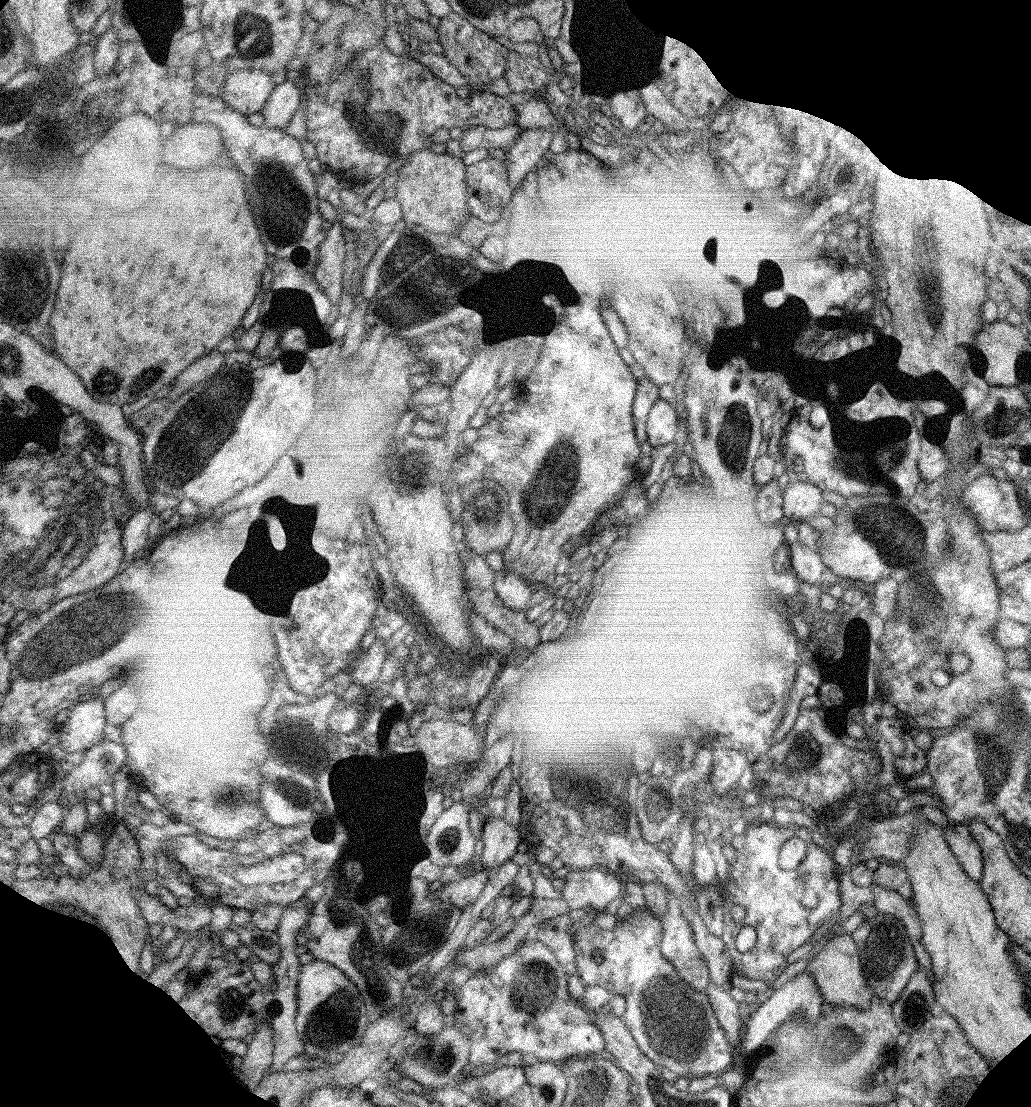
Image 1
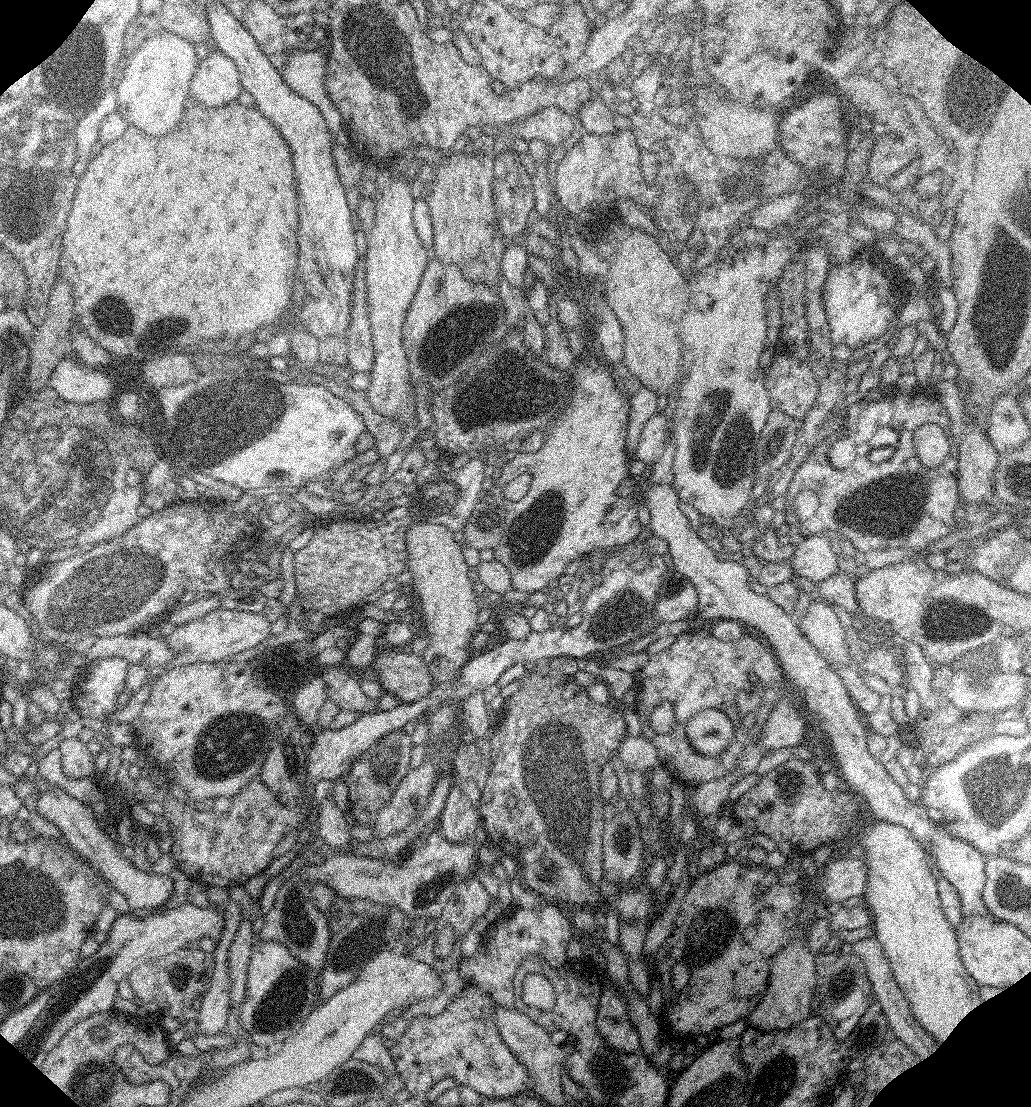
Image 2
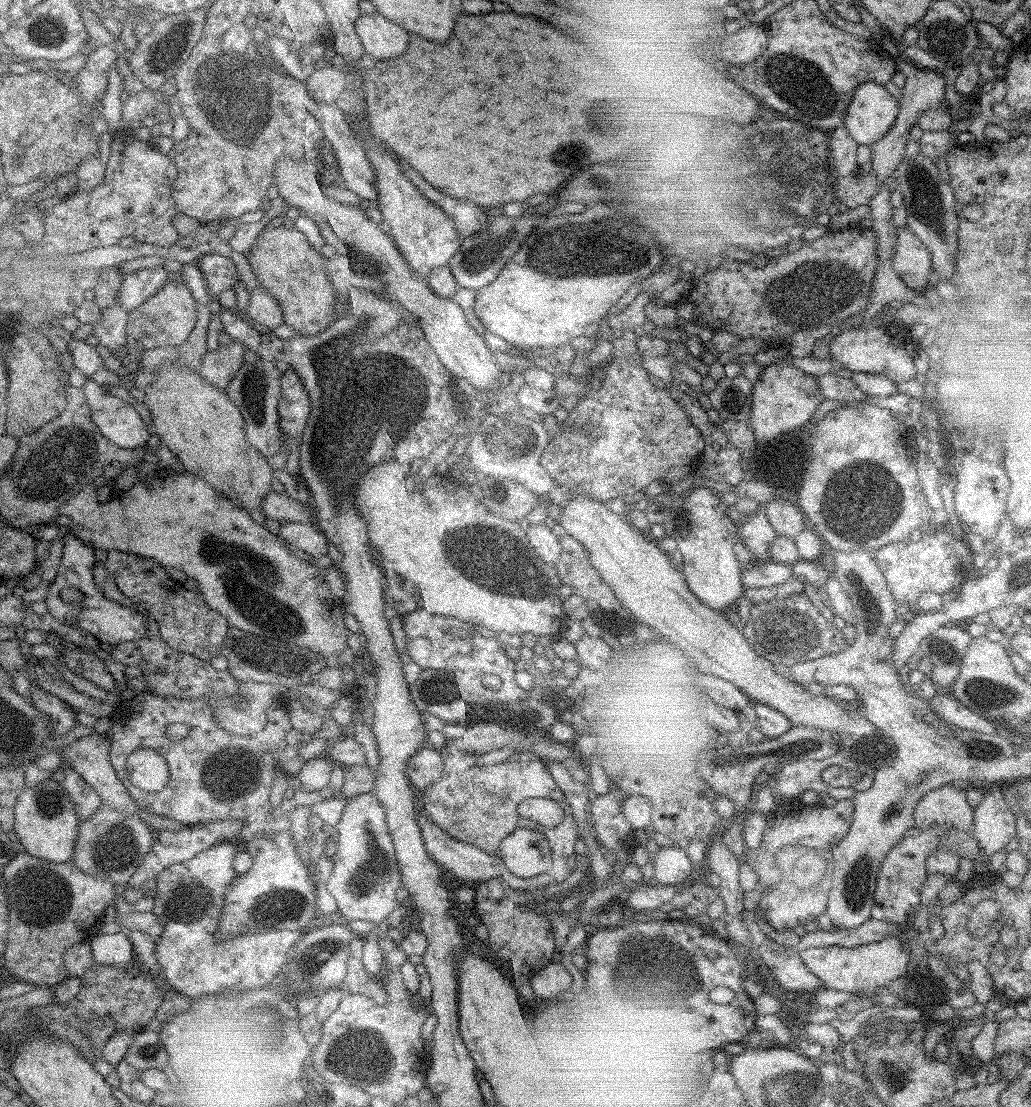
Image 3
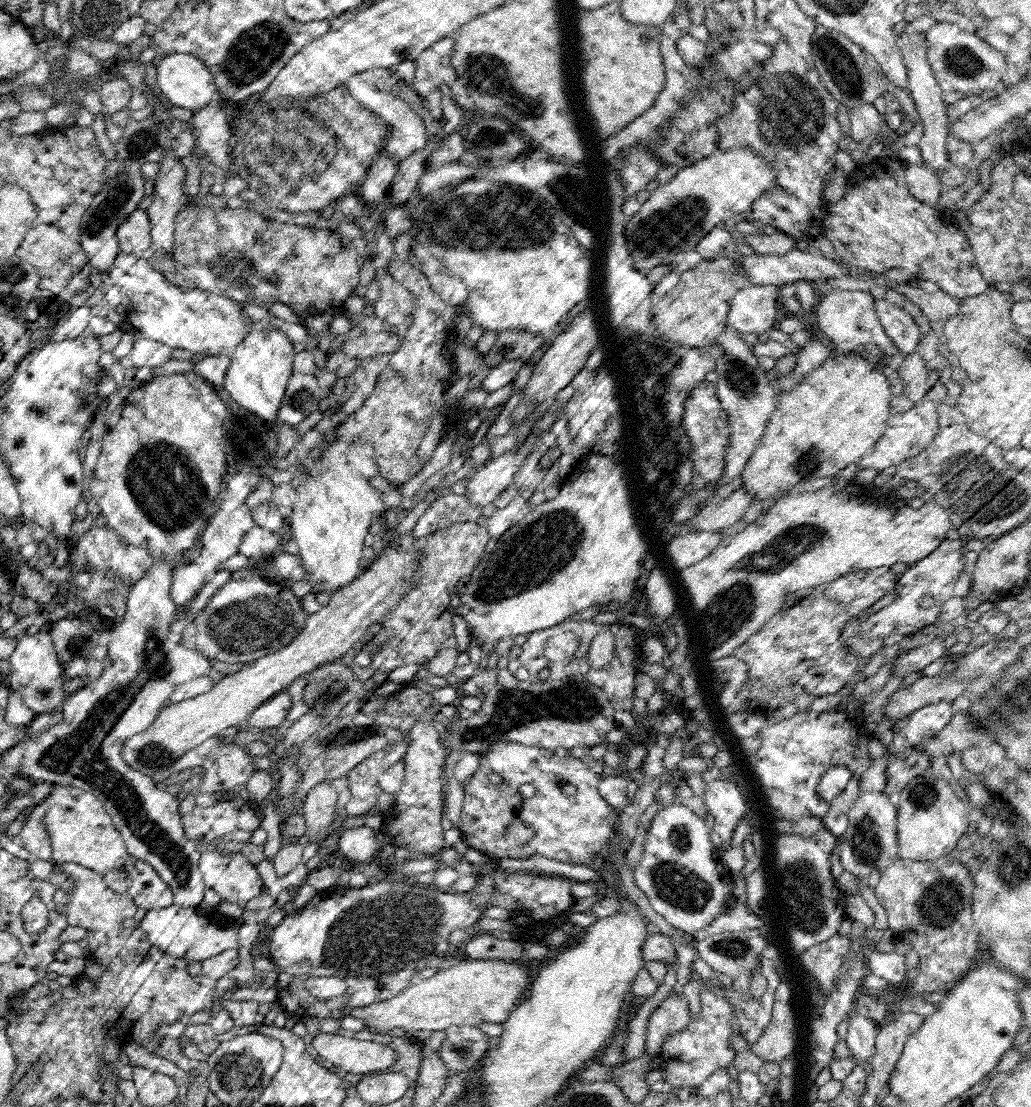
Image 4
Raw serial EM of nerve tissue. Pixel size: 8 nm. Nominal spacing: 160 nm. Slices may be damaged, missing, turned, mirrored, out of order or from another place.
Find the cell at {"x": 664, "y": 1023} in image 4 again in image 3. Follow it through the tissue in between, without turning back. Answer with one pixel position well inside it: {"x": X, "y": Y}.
{"x": 357, "y": 981}

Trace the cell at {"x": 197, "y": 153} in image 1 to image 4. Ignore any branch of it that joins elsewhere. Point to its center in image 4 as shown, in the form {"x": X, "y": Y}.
{"x": 650, "y": 5}

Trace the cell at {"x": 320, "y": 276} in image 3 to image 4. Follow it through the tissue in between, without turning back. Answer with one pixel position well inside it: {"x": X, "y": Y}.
{"x": 692, "y": 314}

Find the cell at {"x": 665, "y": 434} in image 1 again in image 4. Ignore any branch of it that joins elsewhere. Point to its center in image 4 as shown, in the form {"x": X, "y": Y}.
{"x": 688, "y": 549}

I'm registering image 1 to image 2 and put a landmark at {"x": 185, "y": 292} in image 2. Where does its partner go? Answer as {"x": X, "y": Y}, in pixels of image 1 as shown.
{"x": 174, "y": 328}

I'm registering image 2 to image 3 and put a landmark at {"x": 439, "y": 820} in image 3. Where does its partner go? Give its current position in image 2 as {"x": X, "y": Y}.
{"x": 764, "y": 677}

